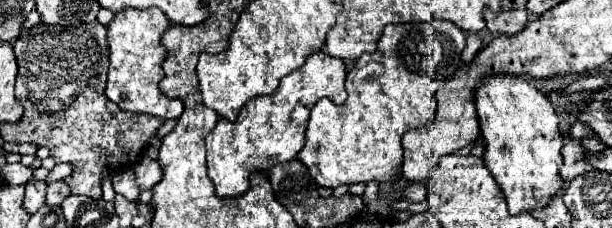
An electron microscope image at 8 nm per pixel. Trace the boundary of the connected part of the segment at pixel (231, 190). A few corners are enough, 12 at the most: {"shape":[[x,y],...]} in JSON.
{"shape":[[313,52],[273,94],[205,138],[217,196],[293,160],[315,102],[347,98],[341,58]]}

